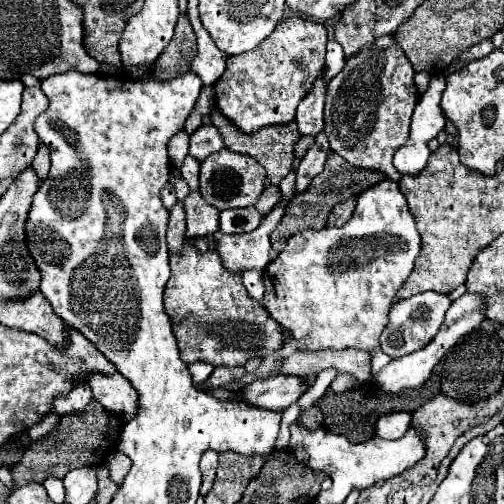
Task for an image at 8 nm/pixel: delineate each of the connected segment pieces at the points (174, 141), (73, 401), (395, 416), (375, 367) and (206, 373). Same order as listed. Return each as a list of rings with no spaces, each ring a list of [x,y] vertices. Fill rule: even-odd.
[[[180,131],[178,135],[174,135],[168,143],[168,153],[170,153],[170,161],[180,167],[180,163],[184,161],[184,157],[188,155],[188,135],[184,131]]]
[[[76,383],[76,387],[68,393],[68,395],[58,395],[54,399],[54,409],[52,413],[58,415],[78,415],[84,413],[86,405],[92,401],[92,389],[88,387],[88,383]]]
[[[408,411],[388,413],[382,417],[382,421],[376,423],[376,435],[382,439],[400,439],[408,431],[410,419],[412,419],[412,413]]]
[[[376,349],[374,353],[372,353],[372,373],[378,373],[384,365],[388,365],[392,359],[384,353],[384,351],[380,351],[380,349]]]
[[[192,363],[192,365],[188,365],[188,369],[190,369],[194,383],[204,383],[210,377],[210,373],[214,371],[214,367],[208,363]]]

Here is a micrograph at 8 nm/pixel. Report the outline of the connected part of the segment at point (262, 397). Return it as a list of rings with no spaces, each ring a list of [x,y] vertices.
[[[274,375],[268,379],[252,381],[242,389],[242,393],[236,399],[242,403],[252,403],[252,407],[260,407],[260,409],[284,411],[286,407],[298,401],[304,389],[306,389],[304,381],[298,377]]]

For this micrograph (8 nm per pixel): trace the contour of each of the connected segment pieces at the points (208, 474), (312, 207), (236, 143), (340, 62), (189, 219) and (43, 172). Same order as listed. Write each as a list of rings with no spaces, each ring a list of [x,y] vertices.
[[[206,451],[200,461],[200,471],[202,471],[202,487],[200,495],[206,497],[208,491],[212,489],[214,477],[216,477],[216,467],[218,467],[218,453],[216,451]]]
[[[330,153],[326,159],[326,165],[324,165],[324,171],[314,177],[308,191],[296,195],[292,199],[292,203],[288,203],[288,211],[284,213],[284,219],[276,225],[276,231],[270,235],[272,247],[280,253],[284,249],[288,237],[292,237],[294,233],[298,233],[302,229],[324,229],[326,219],[336,203],[340,203],[348,197],[356,197],[362,191],[366,191],[368,187],[374,187],[376,183],[380,183],[384,179],[388,179],[388,177],[380,171],[360,171],[360,167],[352,167],[352,165],[348,165],[348,161],[340,159],[340,155]]]
[[[214,109],[210,113],[210,117],[212,117],[212,125],[216,125],[216,129],[220,131],[220,135],[224,139],[224,147],[234,153],[242,153],[242,155],[248,155],[248,157],[254,157],[256,161],[260,161],[260,165],[266,169],[266,177],[270,179],[272,185],[278,185],[290,173],[292,163],[294,163],[292,149],[294,149],[294,143],[300,139],[296,121],[292,121],[284,127],[264,127],[262,131],[248,135],[248,133],[238,131],[238,127],[234,123],[228,123],[228,119],[218,109]]]
[[[328,41],[328,53],[326,53],[326,67],[324,67],[324,81],[328,83],[338,71],[344,67],[344,51],[336,41]]]
[[[192,191],[184,199],[186,209],[186,239],[198,239],[198,237],[212,237],[220,229],[220,211],[212,207],[210,203],[204,203],[202,195],[198,191]]]
[[[44,145],[38,147],[38,153],[32,161],[32,167],[34,167],[34,171],[38,173],[40,179],[48,177],[48,169],[50,169],[50,151],[48,151],[48,147],[44,147]]]

